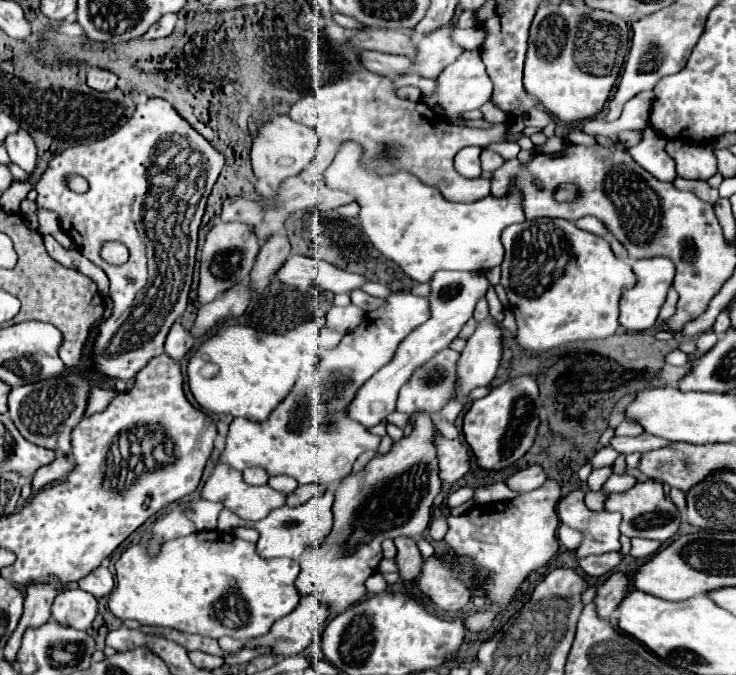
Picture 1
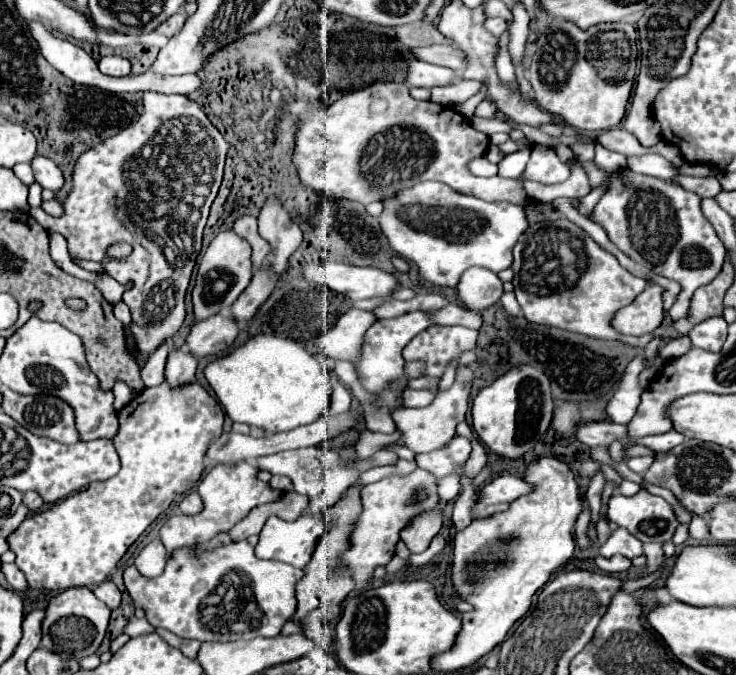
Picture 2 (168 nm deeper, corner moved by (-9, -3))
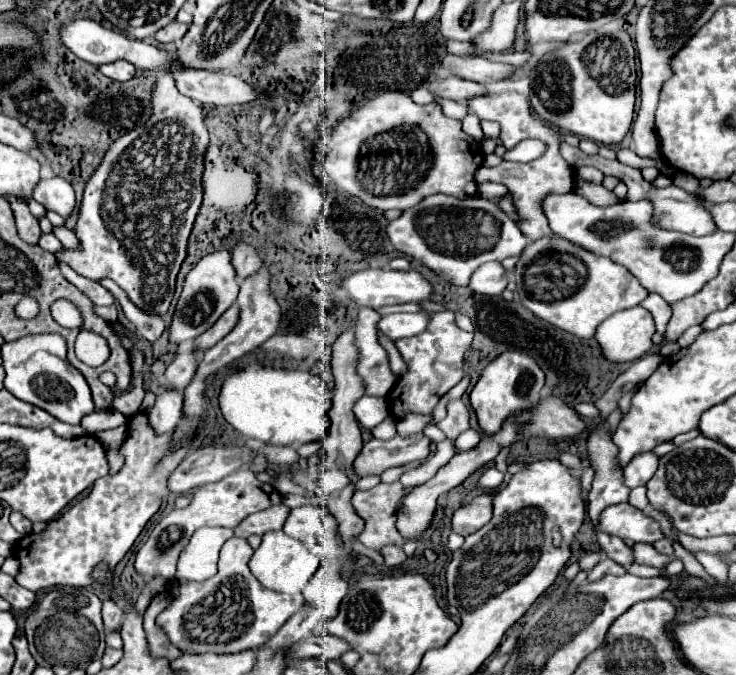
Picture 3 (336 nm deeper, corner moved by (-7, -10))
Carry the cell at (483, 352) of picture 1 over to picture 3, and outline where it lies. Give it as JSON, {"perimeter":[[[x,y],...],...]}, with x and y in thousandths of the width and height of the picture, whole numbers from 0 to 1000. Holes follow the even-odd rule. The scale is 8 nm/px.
{"perimeter":[[[568,640],[565,646],[538,643],[530,652],[505,649],[489,667],[481,696],[486,705],[497,702],[516,705],[524,693],[549,690],[563,681],[576,681],[582,679],[582,670],[584,670],[584,649],[579,649],[573,640]]]}

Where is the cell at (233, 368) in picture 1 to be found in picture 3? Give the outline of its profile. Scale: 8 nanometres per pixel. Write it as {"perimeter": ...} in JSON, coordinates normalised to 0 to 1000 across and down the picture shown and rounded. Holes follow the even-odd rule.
{"perimeter":[[[340,539],[307,557],[296,596],[302,616],[313,631],[337,649],[348,649],[361,658],[394,661],[440,652],[448,634],[446,610],[451,604],[451,581],[435,557],[418,548]]]}

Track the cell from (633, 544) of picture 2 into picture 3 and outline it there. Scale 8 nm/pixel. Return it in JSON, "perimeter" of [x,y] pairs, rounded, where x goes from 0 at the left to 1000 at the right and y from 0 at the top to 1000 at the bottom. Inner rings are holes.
{"perimeter":[[[864,803],[859,809],[859,827],[864,836],[878,836],[878,839],[889,839],[889,841],[905,841],[905,836],[916,830],[916,824],[894,821],[883,806],[870,806],[870,803]]]}

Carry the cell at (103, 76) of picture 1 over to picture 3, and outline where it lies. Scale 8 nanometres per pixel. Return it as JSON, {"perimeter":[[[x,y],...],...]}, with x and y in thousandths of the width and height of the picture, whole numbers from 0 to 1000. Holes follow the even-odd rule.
{"perimeter":[[[168,89],[133,98],[133,104],[136,104],[141,113],[147,113],[147,116],[152,116],[152,119],[158,119],[158,121],[179,119],[179,116],[182,116],[182,107],[185,107],[185,101],[182,101],[177,92],[168,92]]]}

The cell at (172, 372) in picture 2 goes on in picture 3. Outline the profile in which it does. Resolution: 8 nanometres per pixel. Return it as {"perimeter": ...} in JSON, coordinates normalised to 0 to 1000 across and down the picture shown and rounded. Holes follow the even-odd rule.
{"perimeter":[[[226,575],[215,584],[209,604],[201,610],[204,628],[212,643],[231,640],[245,625],[245,610],[250,601],[250,581],[239,581],[236,575]]]}

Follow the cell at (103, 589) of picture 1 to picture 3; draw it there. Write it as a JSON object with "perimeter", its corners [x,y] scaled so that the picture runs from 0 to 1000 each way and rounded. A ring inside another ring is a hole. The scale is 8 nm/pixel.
{"perimeter":[[[141,889],[141,895],[139,895],[139,916],[141,916],[144,933],[149,933],[149,936],[160,933],[163,924],[166,924],[166,913],[168,913],[168,907],[155,889]]]}

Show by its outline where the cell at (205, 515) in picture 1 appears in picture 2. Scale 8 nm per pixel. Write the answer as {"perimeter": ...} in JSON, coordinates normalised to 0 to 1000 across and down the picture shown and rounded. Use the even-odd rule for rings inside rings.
{"perimeter":[[[261,724],[261,727],[255,727],[253,733],[250,733],[250,739],[245,742],[245,757],[247,760],[255,760],[255,763],[261,763],[261,760],[269,760],[272,754],[274,754],[274,739],[269,736],[269,730]]]}

